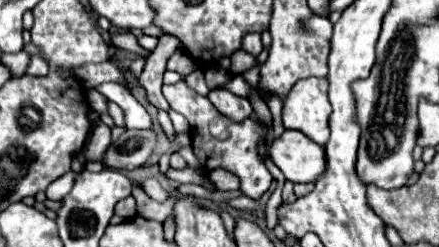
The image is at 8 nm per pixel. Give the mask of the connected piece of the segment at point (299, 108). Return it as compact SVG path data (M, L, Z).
M306 78L296 82L292 86L292 96L284 98L282 122L286 130L300 130L314 138L314 142L326 144L330 138L330 100L326 98L326 90L326 78Z

